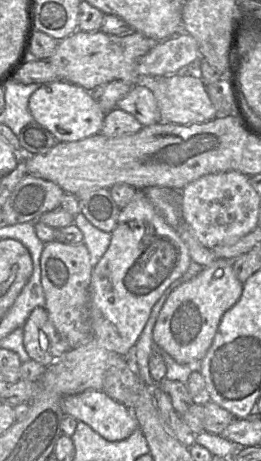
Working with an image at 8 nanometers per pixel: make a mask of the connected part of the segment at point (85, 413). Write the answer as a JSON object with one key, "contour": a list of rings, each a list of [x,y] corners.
{"contour":[[[103,390],[65,396],[61,408],[65,415],[88,424],[108,441],[124,440],[139,428],[133,412]]]}

